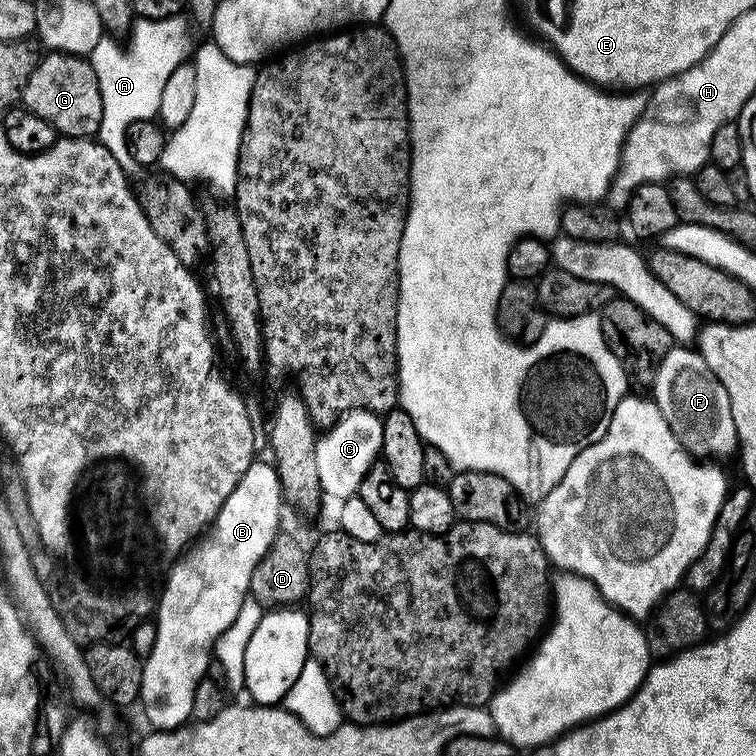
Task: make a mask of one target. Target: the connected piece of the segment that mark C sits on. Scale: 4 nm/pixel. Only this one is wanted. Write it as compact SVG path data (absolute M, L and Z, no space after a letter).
M350 411L330 428L321 433L316 440L315 462L321 493L325 497L343 502L360 491L362 478L379 459L382 446L383 419L370 411Z

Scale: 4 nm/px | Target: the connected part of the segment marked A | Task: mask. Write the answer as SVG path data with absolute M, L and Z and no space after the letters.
M137 17L131 26L130 44L124 50L118 46L113 37L100 39L92 51L89 60L98 77L99 89L102 92L103 118L98 139L113 154L115 160L132 174L138 165L130 157L126 133L136 121L151 119L146 112L146 104L152 104L152 82L158 80L158 26L156 21Z

